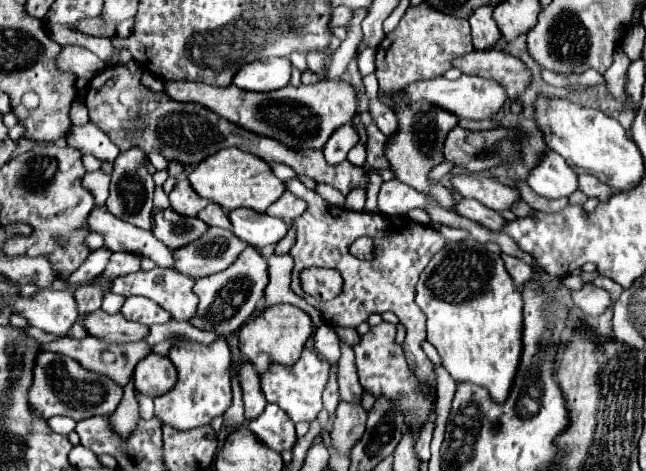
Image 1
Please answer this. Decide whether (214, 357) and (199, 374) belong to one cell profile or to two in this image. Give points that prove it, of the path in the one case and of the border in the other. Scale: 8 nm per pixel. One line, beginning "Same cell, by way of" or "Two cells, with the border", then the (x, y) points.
Same cell, by way of (204, 363)

